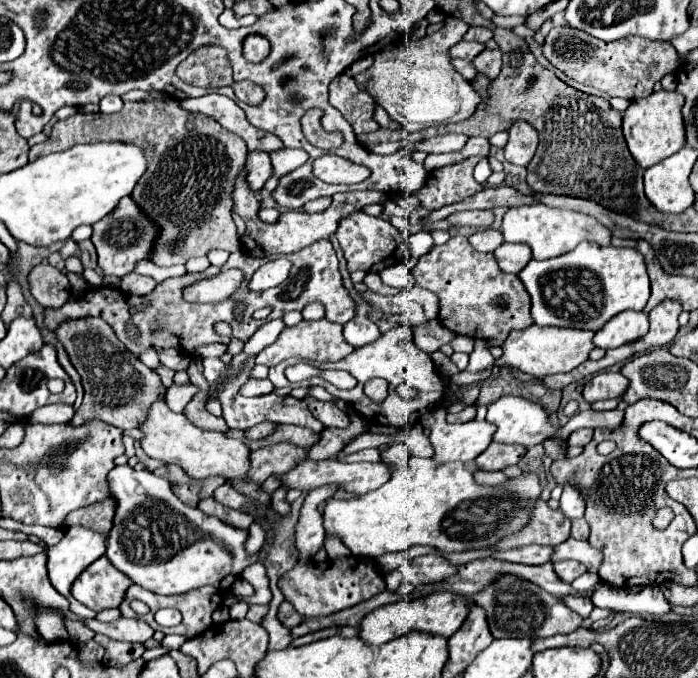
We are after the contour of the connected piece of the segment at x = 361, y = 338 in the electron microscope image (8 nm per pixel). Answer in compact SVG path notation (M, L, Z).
M355 316L353 320L349 320L345 324L343 334L345 334L345 340L349 340L349 344L355 348L365 346L365 344L369 344L381 336L377 324L367 316Z

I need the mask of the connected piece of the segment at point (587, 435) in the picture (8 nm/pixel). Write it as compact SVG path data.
M585 428L585 430L575 430L571 436L569 436L569 446L587 446L593 438L593 430L591 428Z

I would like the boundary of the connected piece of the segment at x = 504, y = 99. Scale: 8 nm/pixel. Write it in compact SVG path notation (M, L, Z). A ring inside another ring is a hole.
M495 24L489 28L503 52L503 70L489 88L491 98L483 100L473 118L413 132L409 134L409 142L449 132L491 138L493 132L509 130L515 120L529 122L539 132L539 148L527 166L527 182L533 192L589 198L601 206L611 206L619 214L629 214L645 224L659 226L657 216L663 212L657 212L657 208L653 208L653 204L645 198L643 168L631 156L615 156L617 150L627 150L627 142L621 132L621 112L613 110L605 98L583 94L561 82L551 70L543 68L535 60L527 42L513 30L497 28Z

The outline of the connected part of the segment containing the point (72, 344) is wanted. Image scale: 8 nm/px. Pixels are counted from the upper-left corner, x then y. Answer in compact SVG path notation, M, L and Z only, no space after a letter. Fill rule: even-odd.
M77 318L77 320L65 320L57 326L57 338L63 342L63 346L69 352L69 358L77 372L83 378L83 388L85 388L85 398L79 410L75 410L75 416L71 420L73 426L81 426L83 422L91 418L101 418L107 424L113 424L121 430L129 428L139 428L145 418L149 408L157 400L165 400L165 386L161 384L161 378L155 370L147 368L137 356L133 356L115 336L113 328L101 320L101 318ZM85 336L91 336L85 344ZM103 356L107 360L103 360Z

